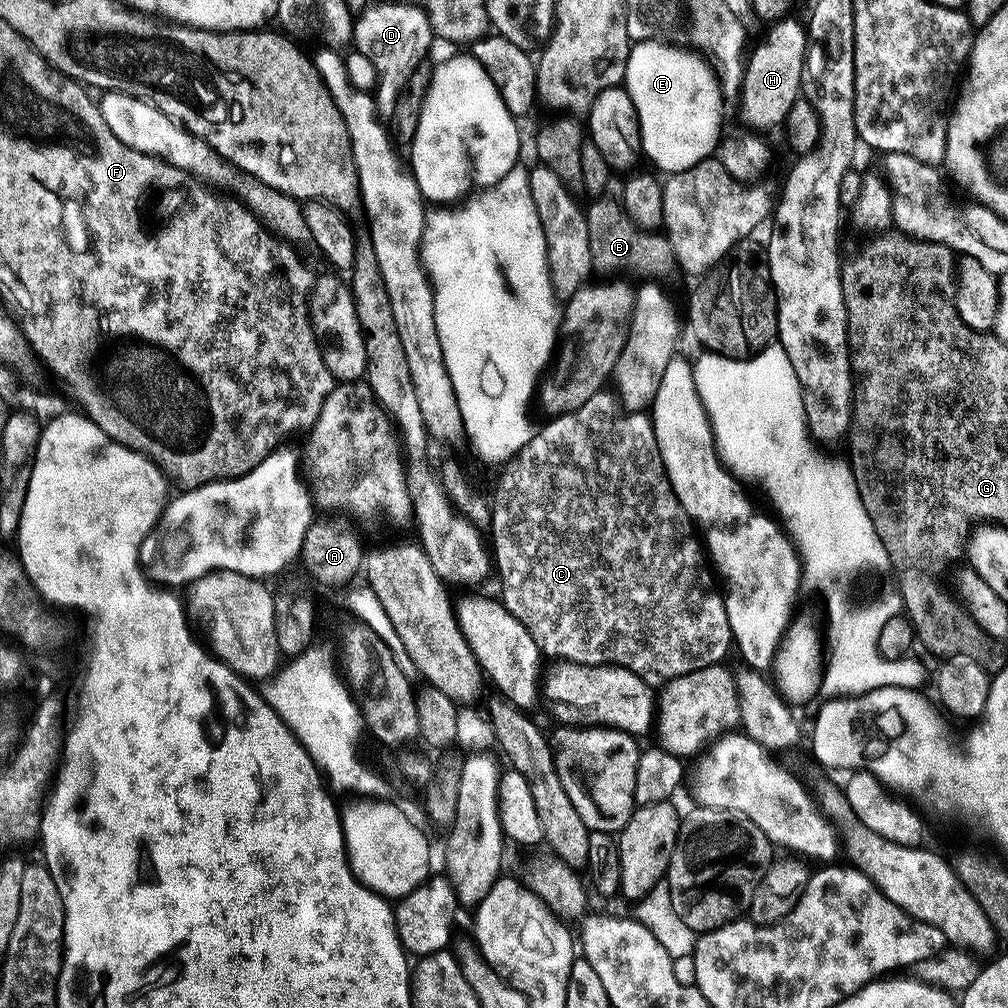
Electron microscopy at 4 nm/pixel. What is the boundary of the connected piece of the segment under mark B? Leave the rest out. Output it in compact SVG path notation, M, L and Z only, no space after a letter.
M596 198L591 201L592 205L586 208L586 230L590 230L590 258L593 269L599 272L616 272L612 274L624 274L629 272L632 276L644 276L640 278L660 278L656 276L668 276L677 267L676 255L670 246L667 235L659 231L645 232L624 213L624 206L619 199Z

